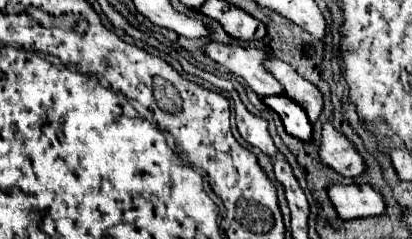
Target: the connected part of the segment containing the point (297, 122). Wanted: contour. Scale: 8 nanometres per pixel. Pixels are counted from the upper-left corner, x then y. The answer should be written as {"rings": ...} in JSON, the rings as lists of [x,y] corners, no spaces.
{"rings":[[[273,95],[273,97],[265,97],[263,99],[273,111],[279,113],[283,125],[285,125],[285,131],[301,141],[311,141],[313,139],[313,129],[311,129],[311,123],[307,119],[307,113],[297,105],[297,103],[291,103],[291,99],[283,97],[283,95]]]}

